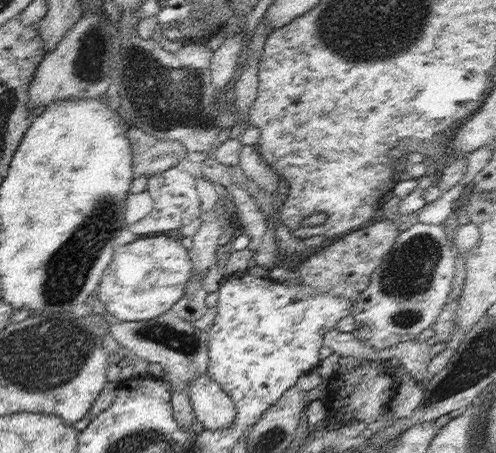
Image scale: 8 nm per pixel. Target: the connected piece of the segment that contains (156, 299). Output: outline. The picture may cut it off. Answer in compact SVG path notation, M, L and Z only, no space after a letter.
M159 234L158 237L146 237L124 247L116 247L97 287L97 295L106 313L122 322L130 322L150 320L170 312L184 295L185 287L194 274L190 257L191 252L180 240Z

